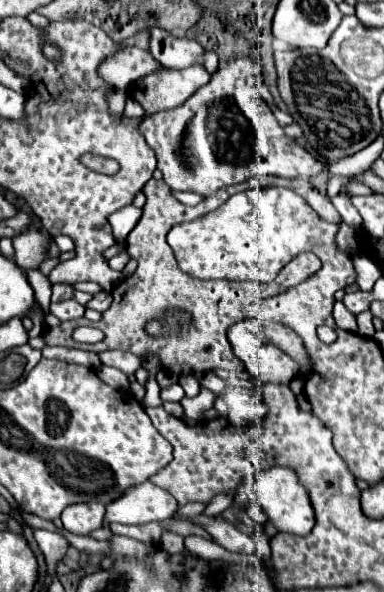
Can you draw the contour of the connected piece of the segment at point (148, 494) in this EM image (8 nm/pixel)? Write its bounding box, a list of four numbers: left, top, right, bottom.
[107,483,177,525]

